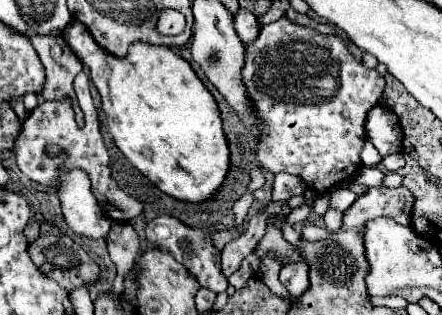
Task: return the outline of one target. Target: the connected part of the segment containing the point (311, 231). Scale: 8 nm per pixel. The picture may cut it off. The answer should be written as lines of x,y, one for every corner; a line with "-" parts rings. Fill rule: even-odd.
314,224
302,228
302,238
310,240
310,242
318,242
318,240
324,240
324,238
328,238
328,236
330,236
330,232
328,232
326,228
318,228
318,226
314,226

